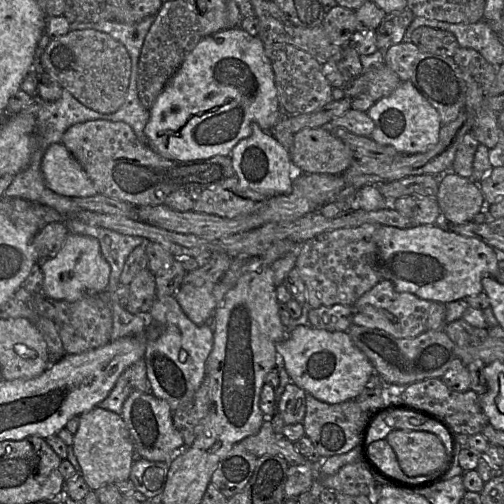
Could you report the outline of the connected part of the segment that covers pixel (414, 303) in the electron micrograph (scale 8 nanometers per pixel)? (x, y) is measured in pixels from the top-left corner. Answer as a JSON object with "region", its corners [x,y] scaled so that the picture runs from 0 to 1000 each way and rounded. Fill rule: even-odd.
{"region":[[[760,554],[702,603],[706,621],[700,643],[752,653],[786,671],[821,671],[849,657],[847,637],[857,601],[817,581],[790,579],[776,558]]]}

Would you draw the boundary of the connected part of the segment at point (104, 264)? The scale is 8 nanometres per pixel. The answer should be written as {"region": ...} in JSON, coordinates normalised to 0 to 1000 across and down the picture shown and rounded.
{"region":[[[135,462],[115,502],[77,526],[87,548],[83,583],[103,597],[151,597],[175,583],[200,583],[216,565],[220,530],[200,502],[196,478],[179,468]]]}

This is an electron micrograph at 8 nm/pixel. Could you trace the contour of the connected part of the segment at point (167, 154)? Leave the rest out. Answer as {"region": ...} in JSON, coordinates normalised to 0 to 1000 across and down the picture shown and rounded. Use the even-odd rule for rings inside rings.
{"region":[[[454,54],[403,73],[365,117],[298,218],[288,266],[317,310],[349,319],[385,319],[456,310],[462,294],[500,264],[500,244],[536,260],[558,232],[552,181],[526,87],[476,54]]]}

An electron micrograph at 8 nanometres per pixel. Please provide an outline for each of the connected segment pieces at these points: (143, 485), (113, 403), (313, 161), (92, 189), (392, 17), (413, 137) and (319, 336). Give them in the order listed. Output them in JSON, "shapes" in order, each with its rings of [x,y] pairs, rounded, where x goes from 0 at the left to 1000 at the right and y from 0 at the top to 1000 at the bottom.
{"shapes":[[[[276,911],[264,919],[256,950],[268,972],[284,978],[290,988],[317,986],[333,940],[335,919]]],[[[284,712],[260,724],[238,744],[216,784],[192,808],[240,825],[248,796],[270,776],[300,778]]],[[[653,252],[603,254],[583,266],[579,323],[601,343],[675,347],[708,315]]],[[[107,284],[89,300],[81,339],[91,369],[137,391],[181,391],[194,383],[185,359],[125,284]]],[[[810,16],[768,28],[746,58],[750,97],[764,101],[772,93],[802,81],[806,62],[823,34]]],[[[815,161],[796,163],[774,188],[746,200],[728,224],[744,244],[734,272],[756,288],[782,292],[792,306],[841,304],[869,284],[877,252],[873,226]]],[[[595,645],[550,681],[548,696],[562,708],[577,756],[623,790],[669,802],[704,794],[738,760],[742,728],[728,706],[704,687],[690,659],[655,659]]]]}

